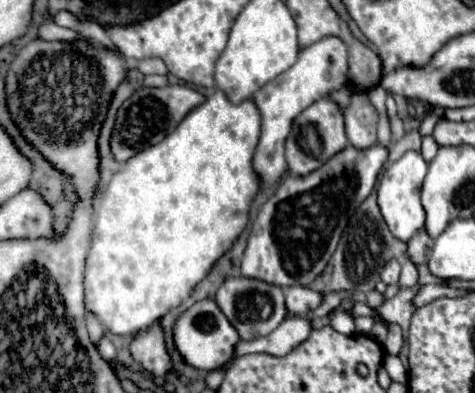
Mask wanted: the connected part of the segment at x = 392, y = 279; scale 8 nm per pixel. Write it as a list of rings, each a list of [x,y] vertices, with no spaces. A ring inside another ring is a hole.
[[[392,260],[382,270],[382,282],[384,284],[398,284],[398,278],[400,278],[400,264],[398,264],[398,260]]]

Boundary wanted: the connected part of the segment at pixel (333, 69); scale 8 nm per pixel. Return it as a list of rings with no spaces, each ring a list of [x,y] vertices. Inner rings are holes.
[[[326,36],[320,42],[314,42],[312,46],[306,46],[298,54],[298,62],[262,86],[252,100],[260,108],[262,114],[262,136],[256,146],[254,154],[254,170],[262,178],[262,186],[274,184],[284,172],[286,172],[286,158],[284,158],[284,142],[292,128],[294,118],[306,110],[312,102],[344,90],[348,86],[348,48],[338,36]]]

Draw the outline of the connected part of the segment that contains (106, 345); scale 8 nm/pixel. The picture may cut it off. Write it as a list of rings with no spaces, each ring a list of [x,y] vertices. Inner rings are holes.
[[[102,338],[100,342],[98,342],[98,350],[100,350],[100,356],[104,358],[104,360],[114,360],[116,358],[116,348],[114,348],[114,344],[108,340],[108,338]]]

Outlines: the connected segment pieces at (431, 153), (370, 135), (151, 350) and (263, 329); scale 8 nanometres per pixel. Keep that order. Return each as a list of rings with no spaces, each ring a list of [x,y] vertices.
[[[426,136],[426,138],[422,140],[422,150],[420,150],[422,158],[424,158],[426,162],[430,162],[430,160],[436,156],[436,152],[438,152],[438,146],[436,146],[434,138],[432,138],[432,136]]]
[[[356,90],[350,96],[350,104],[344,110],[346,136],[356,150],[368,150],[376,144],[378,112],[372,106],[366,90]]]
[[[152,326],[146,332],[140,332],[132,344],[130,352],[136,362],[142,364],[144,370],[148,370],[152,376],[164,376],[170,370],[170,358],[164,348],[162,330],[160,326]]]
[[[228,278],[216,292],[216,304],[224,312],[224,316],[230,320],[230,324],[236,328],[238,336],[242,340],[252,340],[252,338],[262,338],[268,336],[280,322],[284,320],[286,306],[284,306],[284,294],[282,288],[260,282],[256,278]]]

